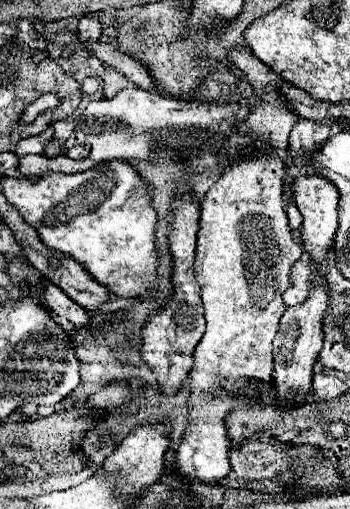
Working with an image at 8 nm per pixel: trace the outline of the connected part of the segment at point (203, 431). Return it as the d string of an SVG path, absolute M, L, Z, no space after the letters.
M268 87L268 91L250 105L254 107L252 115L248 123L240 125L240 133L252 131L268 139L276 149L276 157L258 153L248 161L232 165L208 191L202 205L194 271L202 287L206 333L194 351L194 367L190 371L192 395L188 413L192 421L176 451L176 471L184 475L190 485L196 481L218 481L228 475L230 463L226 453L230 441L226 437L224 417L236 407L238 391L246 379L272 379L272 339L286 309L282 295L290 285L288 277L294 259L300 259L304 253L302 245L292 241L282 203L288 135L298 117L274 87Z

